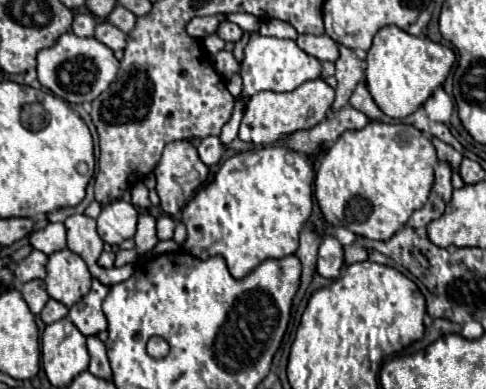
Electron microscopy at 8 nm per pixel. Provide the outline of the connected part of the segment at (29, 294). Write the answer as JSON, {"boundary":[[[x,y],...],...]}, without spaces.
{"boundary":[[[30,280],[26,284],[22,284],[20,288],[24,300],[28,302],[32,314],[40,314],[40,310],[44,308],[44,304],[48,302],[48,292],[46,292],[46,286],[44,286],[44,280]]]}

